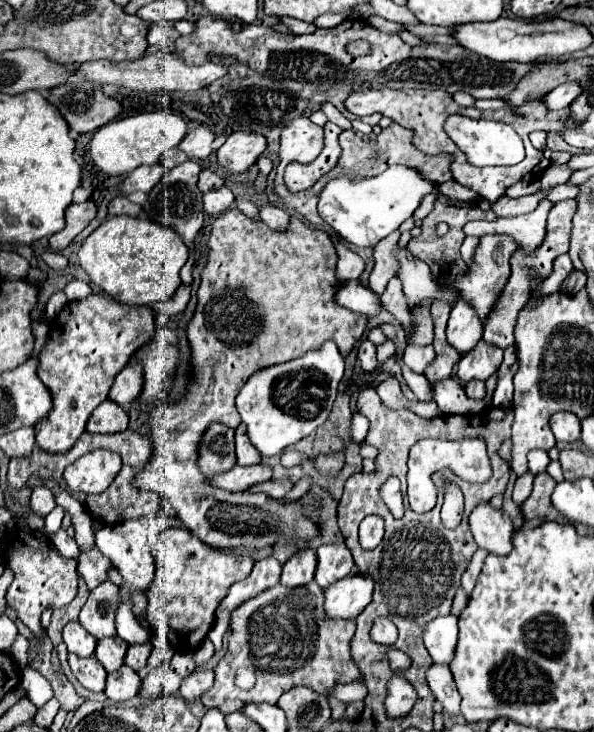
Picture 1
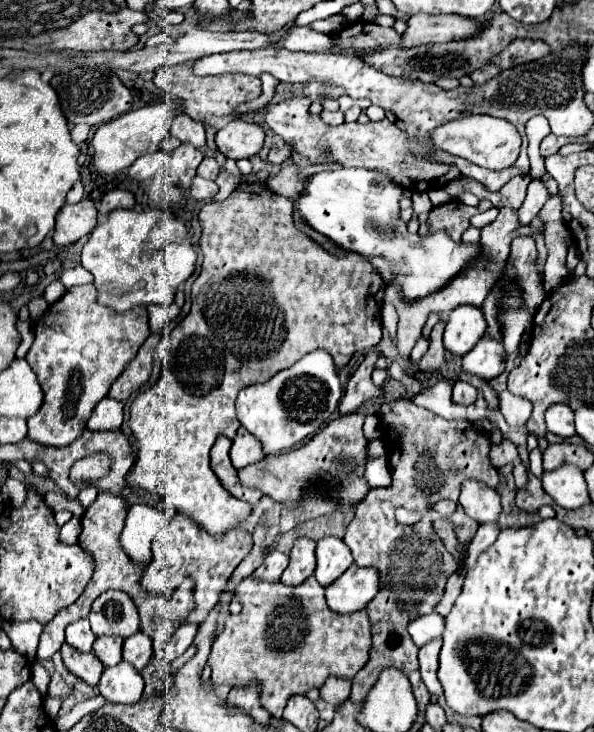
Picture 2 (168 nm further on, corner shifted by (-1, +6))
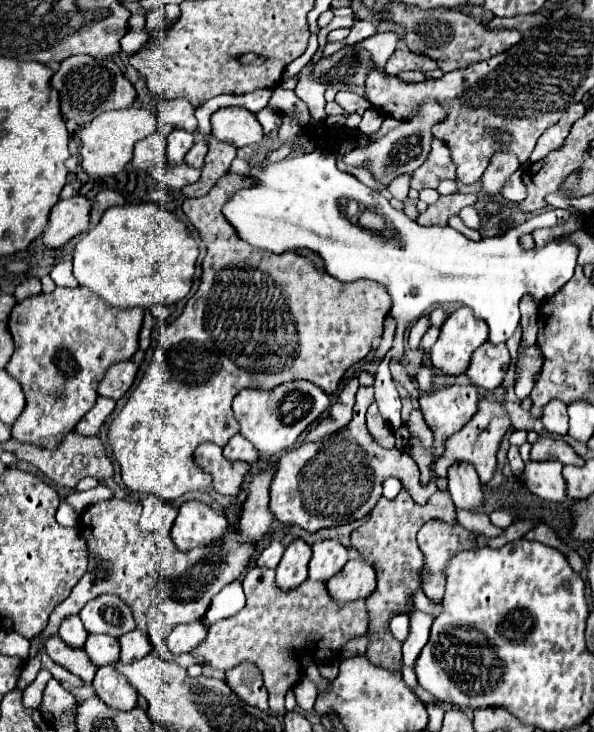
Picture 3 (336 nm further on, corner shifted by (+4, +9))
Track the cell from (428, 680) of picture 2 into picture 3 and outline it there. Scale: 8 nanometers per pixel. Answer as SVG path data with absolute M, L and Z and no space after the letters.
M413 611L411 613L411 631L407 641L403 643L403 663L407 667L415 667L415 661L419 657L419 651L423 649L423 645L427 645L427 637L433 625L433 617L421 611Z

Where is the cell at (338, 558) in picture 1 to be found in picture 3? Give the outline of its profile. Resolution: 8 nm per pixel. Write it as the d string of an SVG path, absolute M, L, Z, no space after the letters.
M323 539L313 543L313 557L309 561L309 579L329 581L347 563L347 549L333 539Z

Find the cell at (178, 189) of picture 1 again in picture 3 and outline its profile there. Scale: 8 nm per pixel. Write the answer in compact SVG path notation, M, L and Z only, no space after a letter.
M173 129L171 135L167 137L167 161L169 165L181 165L185 161L185 155L189 153L191 145L195 143L195 137L183 129Z

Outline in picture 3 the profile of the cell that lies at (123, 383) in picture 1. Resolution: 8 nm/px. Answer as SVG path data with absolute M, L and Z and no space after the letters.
M137 351L129 361L121 361L117 365L109 367L105 377L99 383L99 389L97 389L99 395L111 397L115 401L119 397L123 397L127 393L127 389L133 385L139 365L143 363L143 357L145 357L145 351Z

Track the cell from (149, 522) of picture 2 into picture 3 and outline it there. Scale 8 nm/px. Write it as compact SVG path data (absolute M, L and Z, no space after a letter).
M157 499L155 505L143 509L143 515L139 519L139 529L171 529L175 515L177 509L171 503Z

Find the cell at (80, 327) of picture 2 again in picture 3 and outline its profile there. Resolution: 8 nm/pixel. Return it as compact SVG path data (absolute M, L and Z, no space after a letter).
M81 285L75 289L57 287L49 295L39 293L17 303L7 323L15 341L15 353L5 369L23 385L27 407L13 423L13 439L55 449L63 437L75 429L77 421L95 405L99 397L97 387L105 369L119 361L127 361L127 357L133 357L139 351L141 321L143 309L115 309Z

